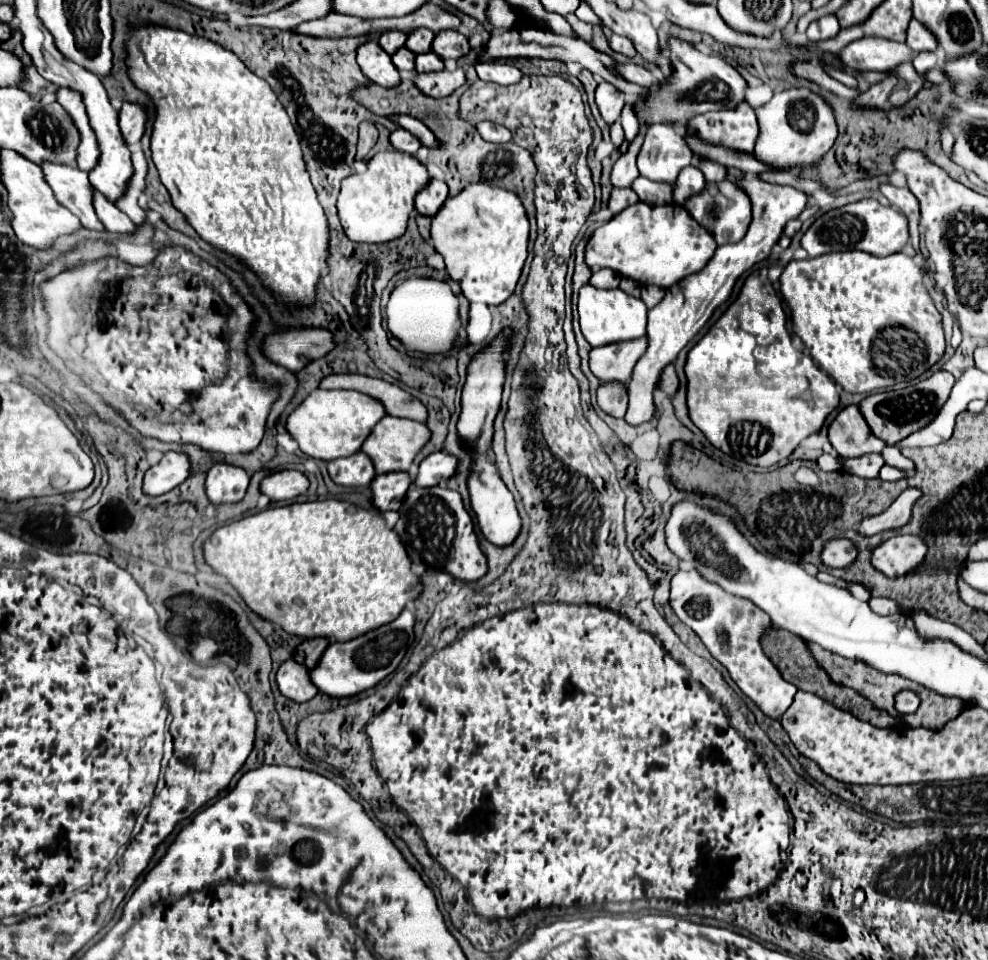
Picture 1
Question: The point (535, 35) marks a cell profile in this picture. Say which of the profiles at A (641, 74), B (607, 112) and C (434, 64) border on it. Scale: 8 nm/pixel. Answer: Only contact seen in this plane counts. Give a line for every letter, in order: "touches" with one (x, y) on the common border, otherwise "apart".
A: touches (629, 80)
B: touches (614, 86)
C: apart

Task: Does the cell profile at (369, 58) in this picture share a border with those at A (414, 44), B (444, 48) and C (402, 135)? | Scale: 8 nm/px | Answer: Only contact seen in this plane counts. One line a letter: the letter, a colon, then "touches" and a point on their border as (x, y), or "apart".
A: apart
B: apart
C: apart

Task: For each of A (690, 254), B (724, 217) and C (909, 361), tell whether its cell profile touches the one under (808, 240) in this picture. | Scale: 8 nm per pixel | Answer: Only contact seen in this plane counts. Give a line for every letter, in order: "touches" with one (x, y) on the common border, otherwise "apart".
A: apart
B: apart
C: touches (857, 250)

